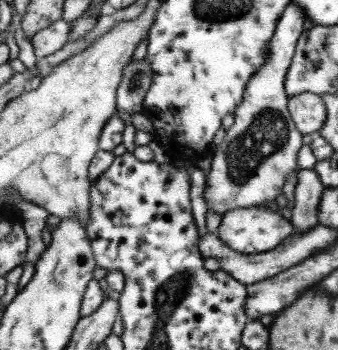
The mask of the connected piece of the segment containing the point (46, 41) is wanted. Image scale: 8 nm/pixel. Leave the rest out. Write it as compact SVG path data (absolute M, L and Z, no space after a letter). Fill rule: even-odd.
M64 19L51 23L31 37L31 43L37 59L60 51L71 39L72 24Z

